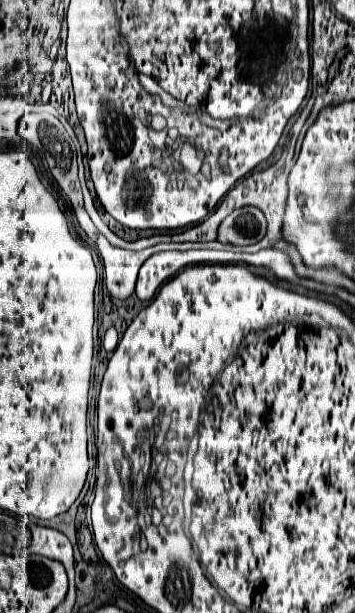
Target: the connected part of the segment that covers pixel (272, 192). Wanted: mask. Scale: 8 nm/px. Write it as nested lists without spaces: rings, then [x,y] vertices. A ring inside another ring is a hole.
[[[289,140],[287,144],[285,144],[285,152],[283,152],[283,156],[281,156],[281,160],[277,162],[277,164],[273,164],[271,168],[267,168],[267,170],[263,170],[263,172],[257,172],[257,174],[253,174],[253,176],[247,176],[247,178],[243,178],[243,180],[239,180],[237,182],[237,186],[225,196],[225,200],[223,200],[223,210],[229,210],[229,208],[241,208],[241,206],[247,206],[247,204],[253,204],[253,206],[257,206],[257,208],[261,208],[263,212],[265,212],[265,216],[267,216],[267,220],[269,220],[269,234],[259,242],[259,244],[255,244],[255,246],[251,246],[251,252],[257,252],[257,250],[261,250],[261,248],[281,248],[283,252],[287,252],[289,256],[297,256],[299,252],[297,252],[297,248],[293,246],[293,244],[285,244],[283,242],[283,212],[285,212],[285,200],[287,200],[287,176],[289,176],[289,170],[291,170],[291,166],[293,166],[293,142]]]

